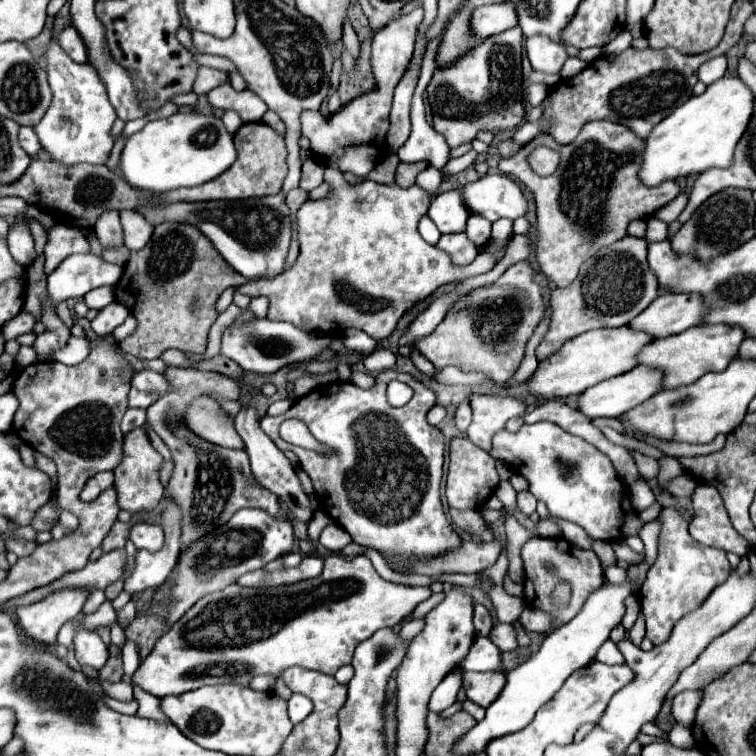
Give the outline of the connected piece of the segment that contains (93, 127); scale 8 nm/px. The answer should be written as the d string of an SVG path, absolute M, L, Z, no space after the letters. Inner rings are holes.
M56 17L52 39L46 49L46 73L48 83L52 89L52 103L46 109L40 123L32 129L40 139L42 149L50 155L52 161L60 165L76 165L76 163L90 163L102 165L108 161L112 151L112 125L116 121L116 111L108 101L106 85L100 79L98 71L92 65L74 63L58 45L58 35L70 25L70 17Z

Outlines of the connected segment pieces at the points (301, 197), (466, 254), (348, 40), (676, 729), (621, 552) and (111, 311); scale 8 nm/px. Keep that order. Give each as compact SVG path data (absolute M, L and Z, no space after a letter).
M292 189L288 195L286 195L286 203L288 203L288 207L290 207L290 211L292 213L296 213L298 209L300 209L300 205L302 203L306 203L310 197L308 197L308 193L304 191L304 189Z
M466 233L442 235L436 247L442 247L446 253L450 253L456 265L468 265L478 255L478 247L468 239Z
M348 21L344 23L342 43L344 43L344 47L350 51L350 55L352 55L354 59L358 59L358 55L360 55L360 41L358 41L358 35L354 33L354 29L352 29L352 25L350 25Z
M676 723L668 735L668 741L674 745L674 747L694 747L694 739L692 739L692 733L688 727L682 727L680 723Z
M614 541L612 547L614 547L616 557L622 559L622 561L626 561L626 563L630 563L630 565L632 565L632 563L642 563L642 561L644 561L644 553L642 553L642 555L634 553L624 541Z
M114 301L114 303L110 303L110 305L106 305L104 309L98 311L96 319L92 321L92 331L96 335L100 335L100 337L110 335L118 325L122 325L126 321L128 315L130 315L128 307L124 307L122 303Z

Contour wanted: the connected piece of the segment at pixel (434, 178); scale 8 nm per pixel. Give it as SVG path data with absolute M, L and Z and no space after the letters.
M430 165L430 167L426 167L426 169L418 175L416 183L418 183L422 189L432 191L430 195L434 195L434 193L436 193L436 189L438 189L438 185L442 183L442 171Z

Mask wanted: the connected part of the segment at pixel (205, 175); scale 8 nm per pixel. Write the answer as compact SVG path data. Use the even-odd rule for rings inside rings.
M174 113L166 119L150 121L138 133L130 135L122 155L120 155L120 175L136 189L150 193L168 193L180 187L196 187L214 177L222 175L236 159L236 149L232 143L232 135L226 131L222 119L214 115L198 115L198 113Z

